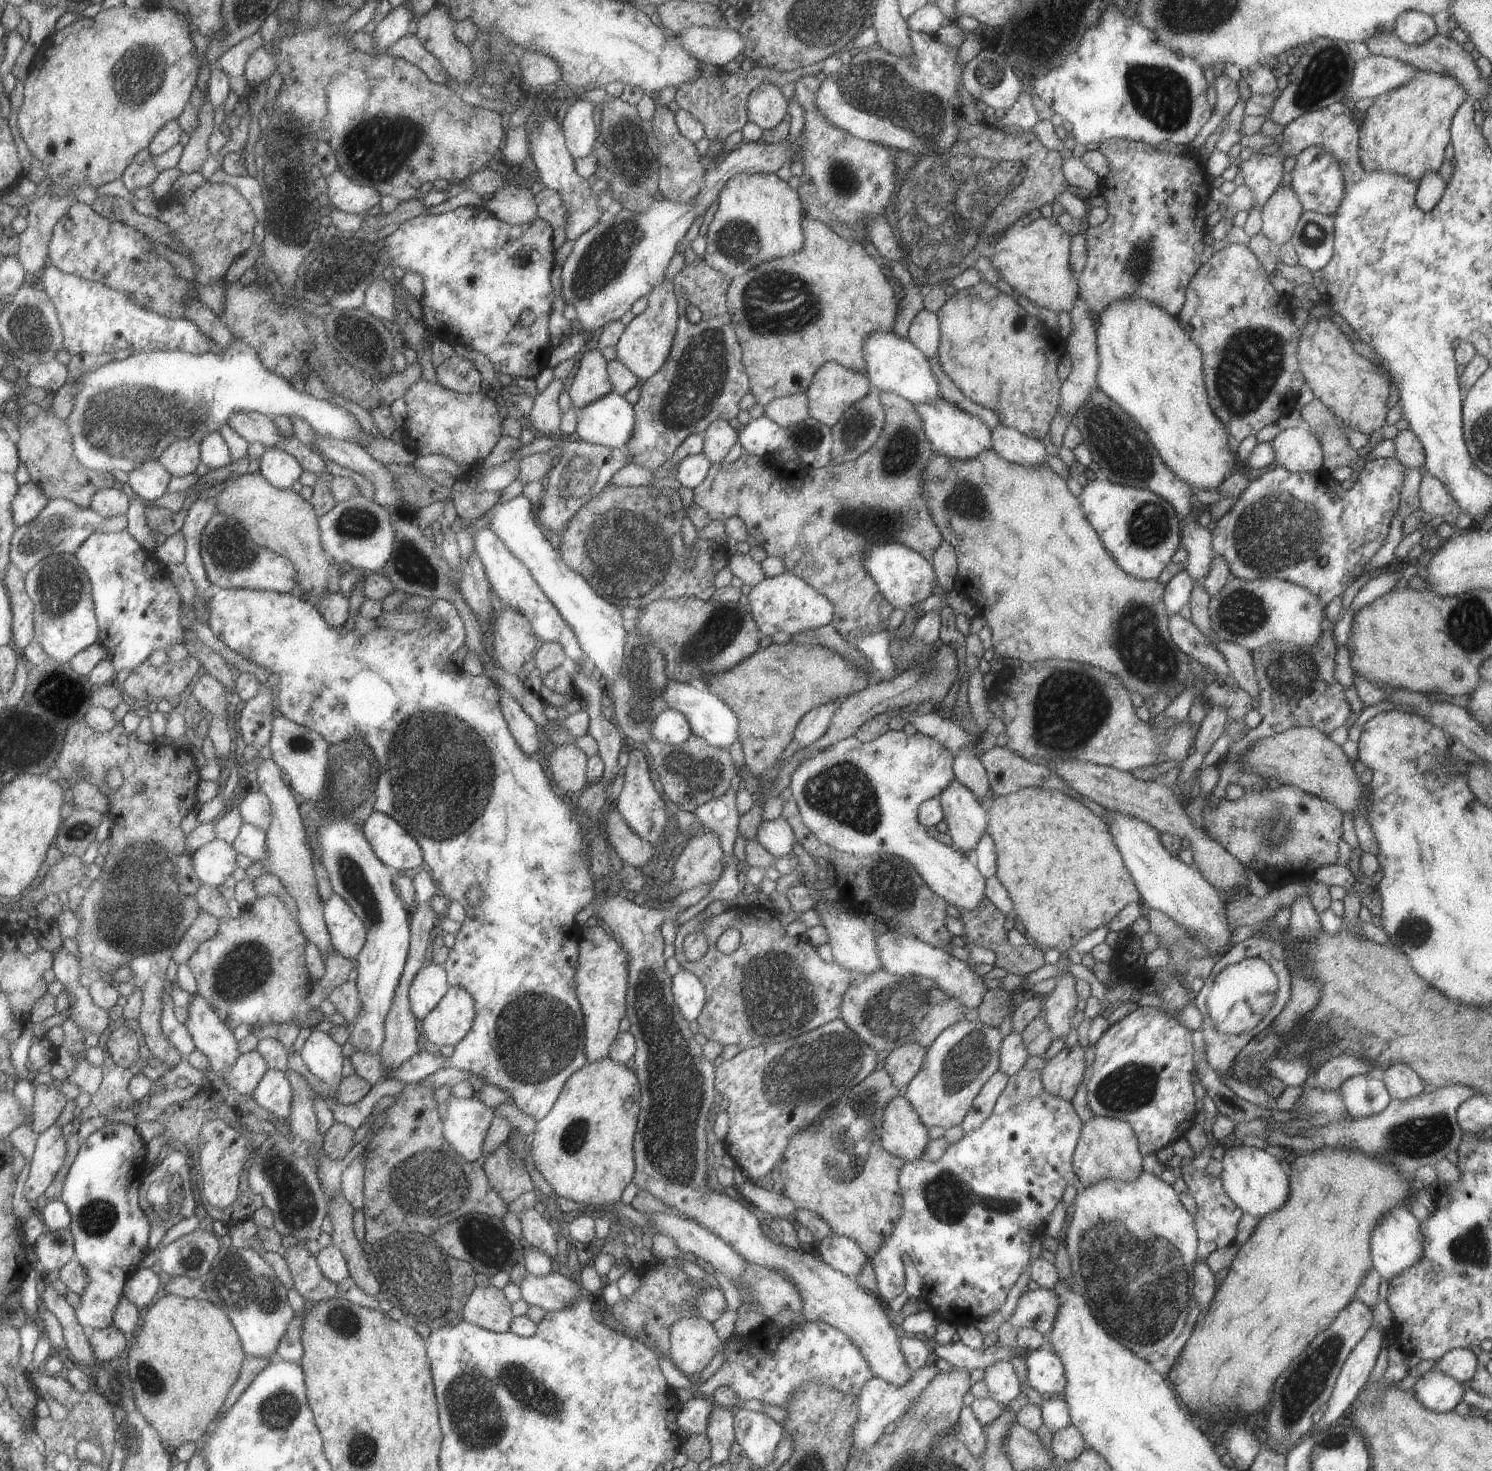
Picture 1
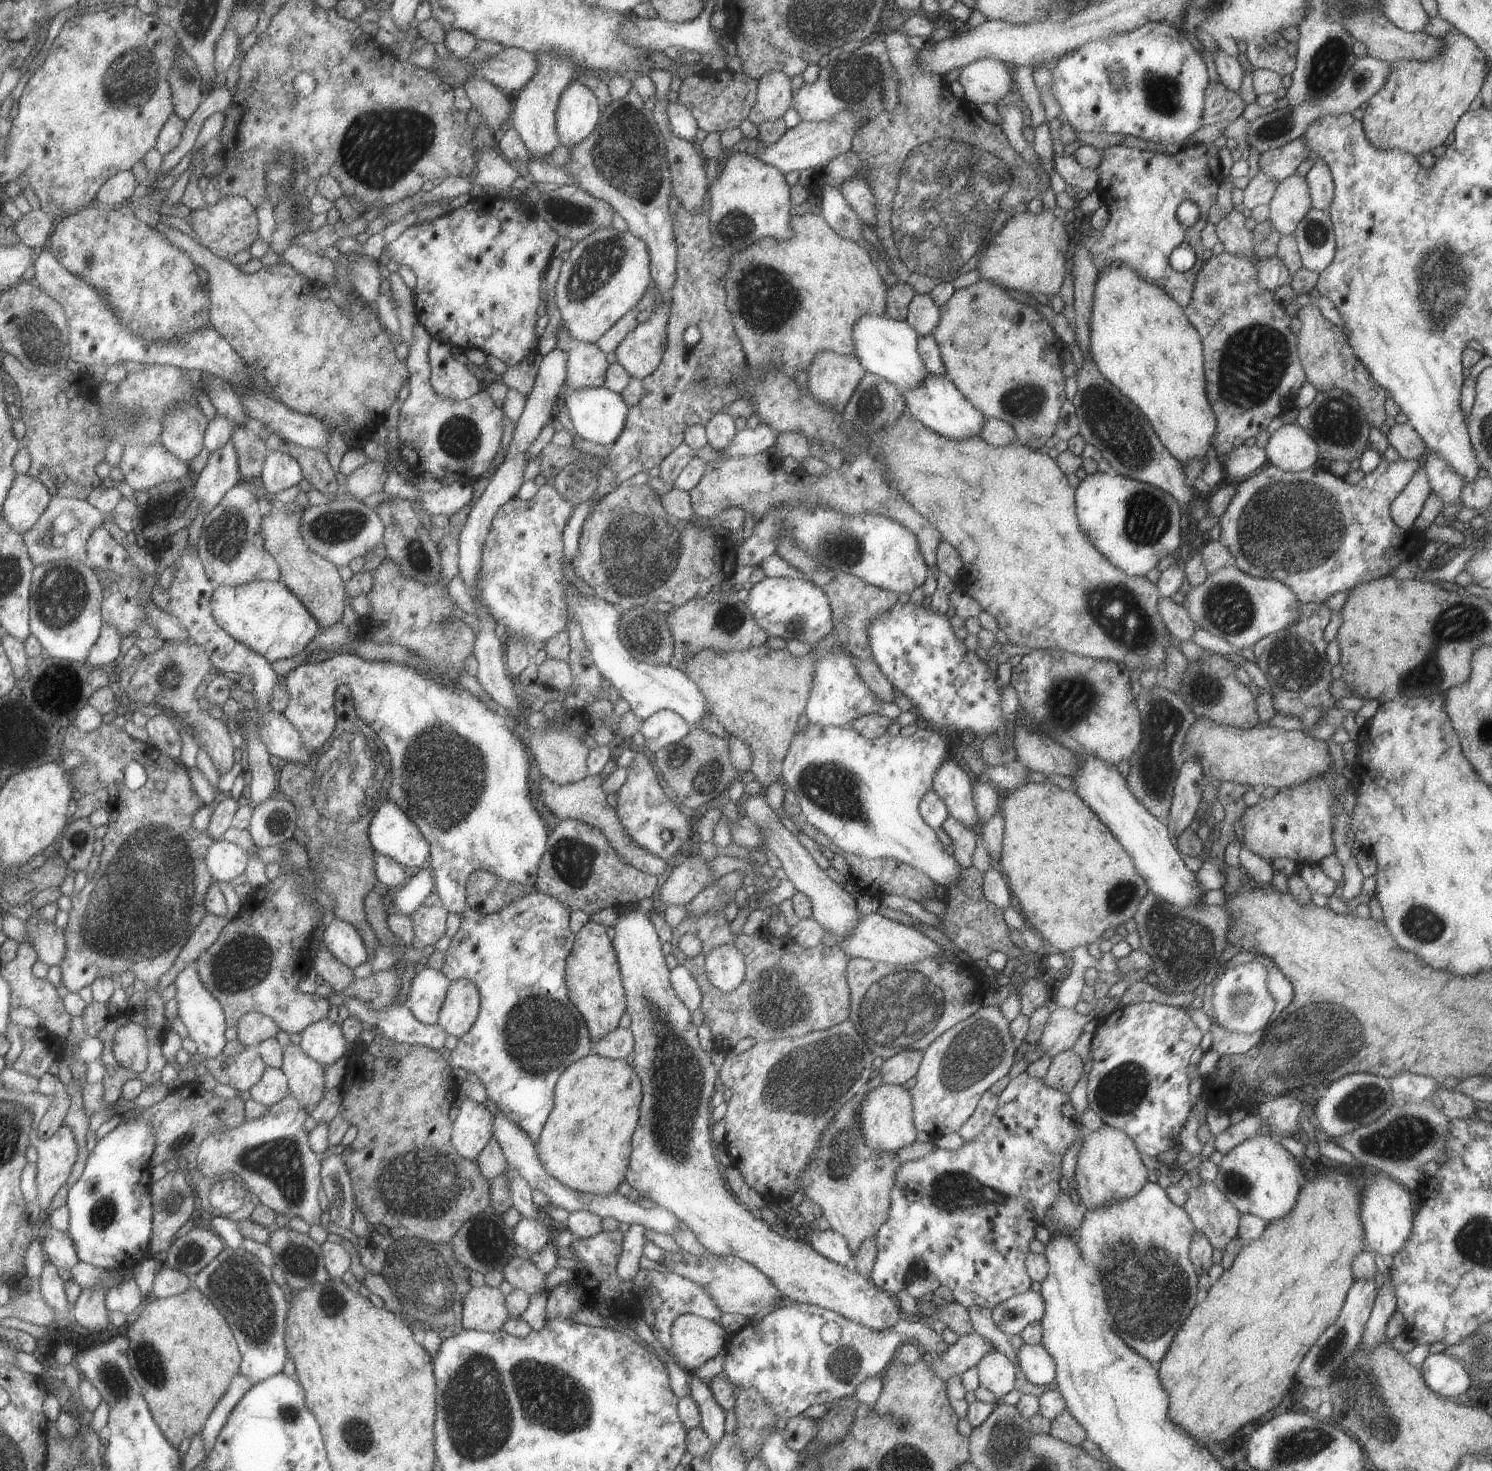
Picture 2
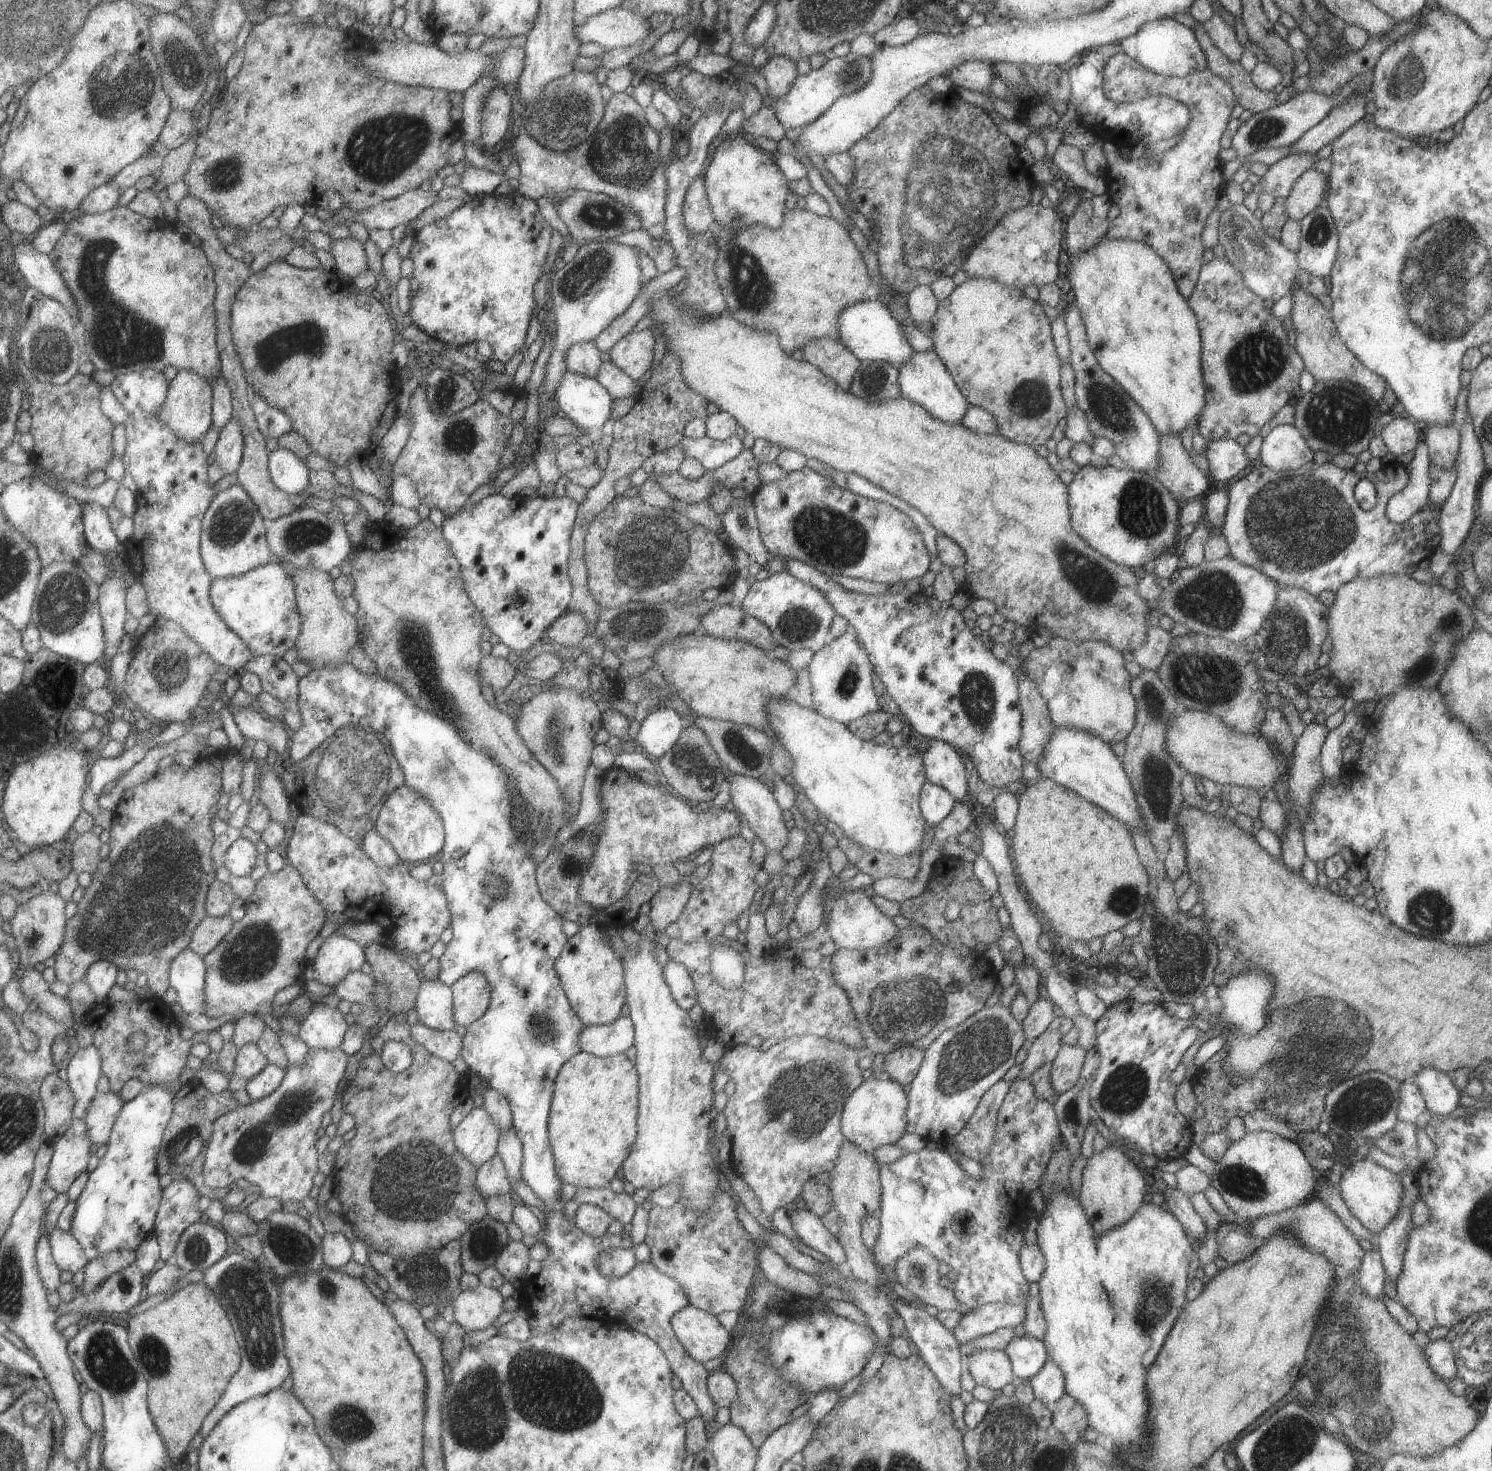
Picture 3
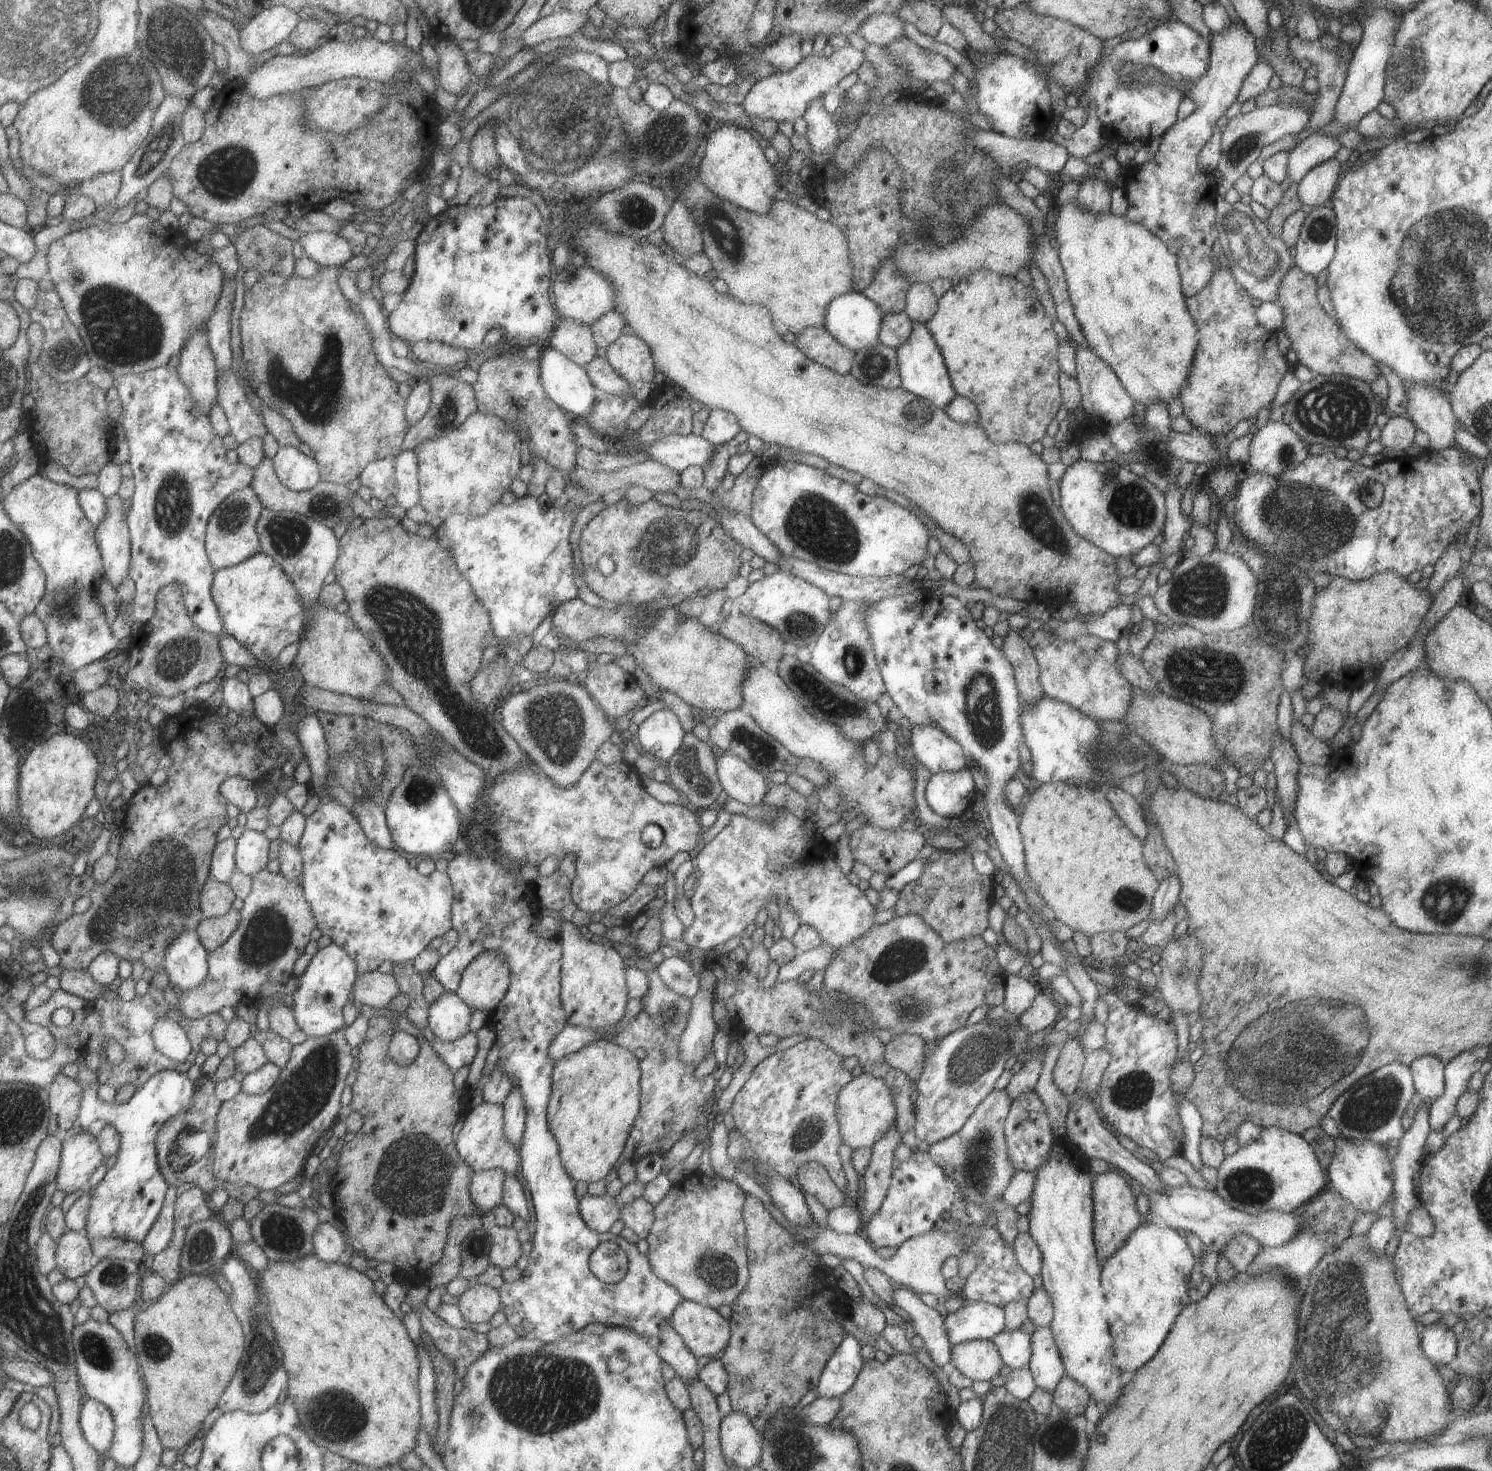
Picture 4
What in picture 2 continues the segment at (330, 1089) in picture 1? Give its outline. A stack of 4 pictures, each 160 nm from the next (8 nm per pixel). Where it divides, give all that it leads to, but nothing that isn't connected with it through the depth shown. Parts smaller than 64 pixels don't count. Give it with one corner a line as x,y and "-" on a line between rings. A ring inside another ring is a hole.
327,1017
306,1027
300,1035
301,1050
319,1065
333,1065
337,1059
346,1055
342,1028

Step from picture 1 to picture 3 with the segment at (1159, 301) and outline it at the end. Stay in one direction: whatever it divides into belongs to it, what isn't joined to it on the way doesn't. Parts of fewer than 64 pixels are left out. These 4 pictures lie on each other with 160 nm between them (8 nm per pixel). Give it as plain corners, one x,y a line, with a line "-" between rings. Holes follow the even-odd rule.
1115,54
1106,61
1102,72
1102,92
1111,102
1131,103
1157,94
1158,91
1162,95
1171,96
1185,104
1189,110
1190,120
1187,122
1187,128
1181,134
1181,140
1173,148
1161,152
1161,154
1149,156
1149,158
1142,158
1135,154
1135,158
1131,157
1131,159
1125,160
1118,152
1117,143
1105,142
1101,145
1107,162
1103,178
1108,186
1106,193
1111,202
1119,208
1117,217
1108,223
1105,238
1111,238
1111,240
1125,238
1125,240
1139,240
1139,242
1147,244
1167,264
1179,294
1187,300
1193,294
1198,273
1203,265
1204,247
1201,244
1201,232
1209,212
1213,212
1217,200
1225,192
1226,183
1221,177
1224,163
1218,158
1221,148
1219,142
1226,130
1227,122
1230,120
1229,115
1236,102
1235,96
1231,92
1231,86
1223,78
1213,74
1207,67
1205,70
1177,78
1155,74
1125,54

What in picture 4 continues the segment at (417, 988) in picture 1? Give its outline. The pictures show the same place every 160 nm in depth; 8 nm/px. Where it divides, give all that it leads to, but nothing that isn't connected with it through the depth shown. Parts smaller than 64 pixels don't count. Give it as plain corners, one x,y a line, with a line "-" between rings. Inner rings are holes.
444,991
427,1010
427,1026
439,1040
451,1042
469,1031
472,1012
467,1004
453,993

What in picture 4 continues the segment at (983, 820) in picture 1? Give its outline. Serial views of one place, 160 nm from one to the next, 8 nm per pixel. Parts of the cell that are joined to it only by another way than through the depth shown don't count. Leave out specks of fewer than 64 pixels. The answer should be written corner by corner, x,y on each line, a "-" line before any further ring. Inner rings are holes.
912,725
905,735
908,736
907,741
916,762
931,775
939,772
959,772
961,768
968,766
961,746
939,728

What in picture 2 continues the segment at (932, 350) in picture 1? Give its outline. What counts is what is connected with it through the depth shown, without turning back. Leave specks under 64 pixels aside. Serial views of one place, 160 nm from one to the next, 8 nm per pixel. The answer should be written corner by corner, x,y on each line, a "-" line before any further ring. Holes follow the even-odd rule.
917,294
908,305
906,322
915,330
918,337
930,335
939,323
940,311
929,294

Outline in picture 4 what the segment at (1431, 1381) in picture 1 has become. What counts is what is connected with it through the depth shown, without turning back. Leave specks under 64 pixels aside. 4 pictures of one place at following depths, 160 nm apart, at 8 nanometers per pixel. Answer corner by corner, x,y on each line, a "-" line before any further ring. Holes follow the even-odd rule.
1439,1322
1424,1326
1420,1335
1421,1349
1435,1366
1452,1365
1456,1358
1455,1335

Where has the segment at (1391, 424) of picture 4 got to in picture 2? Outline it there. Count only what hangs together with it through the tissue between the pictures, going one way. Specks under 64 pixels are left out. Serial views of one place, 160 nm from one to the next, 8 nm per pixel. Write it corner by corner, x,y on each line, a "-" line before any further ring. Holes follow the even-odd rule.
1408,423
1391,426
1386,438
1388,445
1401,456
1402,460
1421,462
1427,452
1423,440

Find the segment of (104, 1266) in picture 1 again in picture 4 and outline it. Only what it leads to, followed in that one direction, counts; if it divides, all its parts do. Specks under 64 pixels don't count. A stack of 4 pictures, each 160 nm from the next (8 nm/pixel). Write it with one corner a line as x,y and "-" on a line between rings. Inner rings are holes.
84,1064
76,1079
83,1088
78,1124
95,1135
107,1124
113,1124
121,1134
118,1161
92,1189
93,1200
85,1233
91,1240
115,1236
143,1243
163,1211
170,1186
159,1166
157,1136
163,1124
181,1112
187,1112
195,1104
196,1083
189,1078
189,1074
181,1074
179,1070
165,1070
155,1074
129,1102
118,1104
115,1101
107,1103
99,1100
98,1070
93,1071

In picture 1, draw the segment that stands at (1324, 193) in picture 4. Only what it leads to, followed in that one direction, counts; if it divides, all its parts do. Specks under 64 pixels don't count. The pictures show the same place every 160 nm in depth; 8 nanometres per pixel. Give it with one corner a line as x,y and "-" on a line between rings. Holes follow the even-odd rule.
1280,185
1260,210
1263,236
1277,247
1290,241
1295,224
1303,212
1291,186

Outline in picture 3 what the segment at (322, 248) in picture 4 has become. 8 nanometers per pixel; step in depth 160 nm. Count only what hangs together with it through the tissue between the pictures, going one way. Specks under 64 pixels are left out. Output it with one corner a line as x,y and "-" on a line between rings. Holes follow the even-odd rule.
353,236
345,239
331,239
331,246
327,252
335,259
337,270
343,273
343,276
349,281
353,281
356,276
370,270
367,266
367,260
364,254
363,243
355,240

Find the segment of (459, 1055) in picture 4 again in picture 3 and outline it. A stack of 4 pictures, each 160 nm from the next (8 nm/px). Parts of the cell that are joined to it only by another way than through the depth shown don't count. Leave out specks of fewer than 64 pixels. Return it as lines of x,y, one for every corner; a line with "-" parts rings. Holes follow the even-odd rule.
416,1022
409,1025
409,1034
429,1054
446,1062
453,1062
460,1055
462,1038
455,1030
434,1030

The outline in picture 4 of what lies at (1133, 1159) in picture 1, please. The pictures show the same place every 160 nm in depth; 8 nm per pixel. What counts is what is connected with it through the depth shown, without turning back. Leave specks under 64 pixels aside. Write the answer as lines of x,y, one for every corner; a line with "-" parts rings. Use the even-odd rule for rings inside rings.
1110,1168
1107,1172
1092,1174
1093,1237
1099,1262
1111,1256
1121,1246
1129,1232
1139,1226
1142,1218
1136,1209
1136,1194
1135,1186
1117,1169

